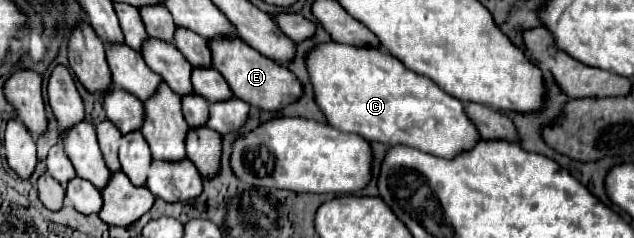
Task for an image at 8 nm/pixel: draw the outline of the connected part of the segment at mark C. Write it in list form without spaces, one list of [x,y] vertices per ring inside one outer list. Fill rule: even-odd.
[[[324,43],[308,53],[308,71],[314,85],[316,103],[322,107],[326,121],[346,133],[358,133],[366,141],[378,141],[388,147],[406,145],[418,151],[454,159],[458,153],[474,149],[482,139],[472,119],[466,115],[462,101],[442,91],[432,79],[410,71],[398,57],[376,47],[352,47],[342,43]]]

